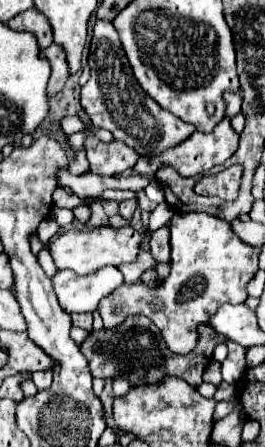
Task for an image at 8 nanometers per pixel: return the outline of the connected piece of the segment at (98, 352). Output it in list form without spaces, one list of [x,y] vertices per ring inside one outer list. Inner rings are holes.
[[[129,316],[123,326],[115,330],[99,330],[91,332],[91,336],[81,344],[85,358],[91,364],[91,374],[95,378],[117,378],[125,376],[131,386],[151,384],[161,380],[163,376],[179,376],[191,386],[199,386],[201,374],[207,368],[213,350],[217,344],[225,342],[223,334],[217,334],[211,326],[199,328],[199,346],[189,356],[175,356],[167,354],[167,346],[163,346],[163,338],[159,338],[159,330],[145,318],[145,316]]]

